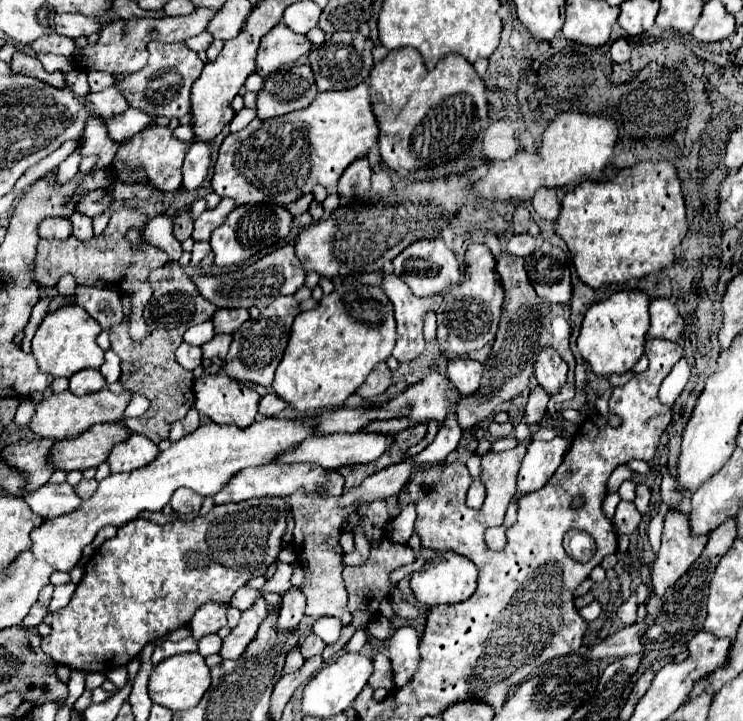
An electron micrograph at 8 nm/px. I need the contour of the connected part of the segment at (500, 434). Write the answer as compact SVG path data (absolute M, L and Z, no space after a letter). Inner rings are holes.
M491 422L491 426L489 426L489 432L491 432L493 438L505 438L505 436L511 434L511 430L513 430L513 424L511 422L505 422L505 424Z

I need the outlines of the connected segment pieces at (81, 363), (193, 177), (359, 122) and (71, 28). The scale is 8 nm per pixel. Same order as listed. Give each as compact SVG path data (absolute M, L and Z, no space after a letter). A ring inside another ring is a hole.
M73 304L59 308L53 314L47 314L37 328L37 334L33 338L33 356L37 358L39 368L53 376L69 378L79 370L99 368L103 364L103 350L97 344L99 332L99 322L95 322L85 310L81 310L81 306Z
M193 142L183 162L183 188L197 190L207 176L211 164L211 150L207 142Z
M363 82L355 88L341 92L319 92L311 106L291 112L279 118L253 118L249 126L239 132L229 134L221 148L211 176L211 188L221 198L231 198L235 204L255 204L255 202L277 202L279 206L287 206L301 192L311 192L315 184L325 188L333 188L343 174L345 166L355 162L357 158L367 156L369 148L377 144L379 126L371 110L369 102L369 86Z
M55 14L55 32L67 38L89 36L91 32L99 32L101 26L93 18L85 18L83 14Z

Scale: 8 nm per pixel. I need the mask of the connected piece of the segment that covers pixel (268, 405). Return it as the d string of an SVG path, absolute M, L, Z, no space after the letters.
M267 394L261 398L259 402L259 416L269 418L269 416L277 416L287 408L287 402L283 398L279 398L277 394Z

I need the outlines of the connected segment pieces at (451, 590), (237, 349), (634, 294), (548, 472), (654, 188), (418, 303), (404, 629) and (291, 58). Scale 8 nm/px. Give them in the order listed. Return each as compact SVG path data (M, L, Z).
M443 552L441 556L435 556L433 562L427 562L421 570L417 570L411 576L411 590L417 602L425 608L463 602L475 592L475 586L477 586L477 568L467 558L461 558L459 554L453 552Z
M281 296L273 300L259 316L259 320L247 320L235 334L233 342L229 348L229 354L225 358L225 372L227 376L239 380L239 382L251 382L251 384L261 384L261 386L271 386L273 384L273 374L283 358L289 334L291 334L291 324L295 316L299 314L299 302L293 296Z
M641 290L617 292L611 298L593 304L581 326L581 334L577 338L577 348L587 364L599 376L623 374L627 372L641 356L645 346L645 334L649 330L649 296Z
M557 436L549 442L529 442L519 470L519 494L533 492L545 486L545 482L563 462L567 448L569 440L565 436Z
M641 162L635 168L621 170L615 178L603 182L585 180L565 194L561 200L561 214L555 222L555 232L565 240L577 276L591 288L603 284L627 282L665 270L675 260L675 248L687 234L685 202L681 196L681 182L669 162Z
M385 274L383 290L385 294L389 294L389 300L395 306L397 344L393 350L393 358L397 358L399 362L411 362L425 348L423 316L431 308L431 298L417 298L393 274Z
M401 626L389 638L389 660L395 672L395 686L409 684L419 662L419 634L413 626Z
M279 22L269 34L263 36L257 52L257 74L267 78L279 66L297 62L311 50L311 42L303 34L293 34L283 22Z

